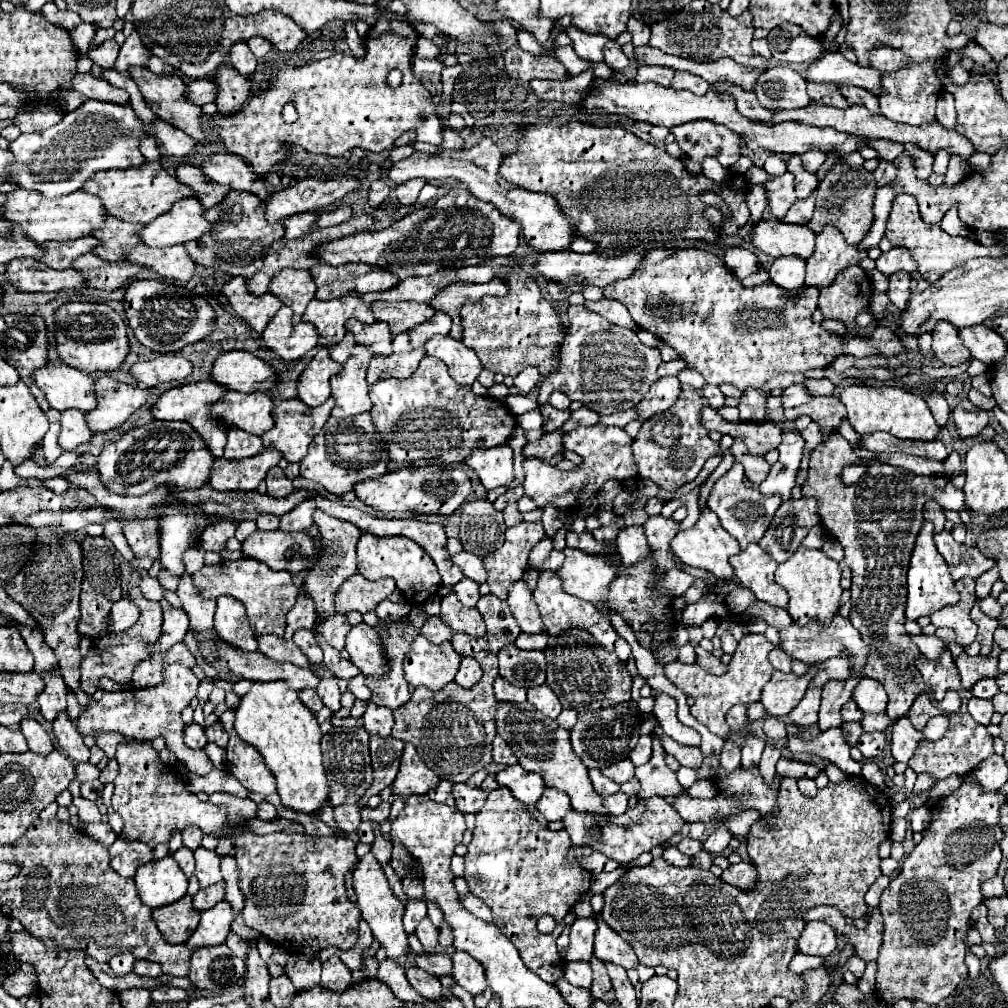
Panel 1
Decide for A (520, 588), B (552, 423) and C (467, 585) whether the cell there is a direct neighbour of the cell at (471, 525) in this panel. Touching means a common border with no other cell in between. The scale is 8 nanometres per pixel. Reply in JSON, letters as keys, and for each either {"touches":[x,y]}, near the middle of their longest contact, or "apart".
{"A":"apart","B":"apart","C":"apart"}

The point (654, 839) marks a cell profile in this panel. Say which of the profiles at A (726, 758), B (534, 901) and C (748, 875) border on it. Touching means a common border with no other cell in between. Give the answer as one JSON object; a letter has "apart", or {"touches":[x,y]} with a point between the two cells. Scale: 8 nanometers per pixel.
{"A":"apart","B":{"touches":[568,836]},"C":"apart"}

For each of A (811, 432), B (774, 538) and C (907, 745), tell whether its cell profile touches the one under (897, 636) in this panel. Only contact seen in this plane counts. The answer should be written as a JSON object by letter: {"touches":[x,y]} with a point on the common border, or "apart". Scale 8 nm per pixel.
{"A":{"touches":[817,446]},"B":{"touches":[818,505]},"C":{"touches":[898,717]}}

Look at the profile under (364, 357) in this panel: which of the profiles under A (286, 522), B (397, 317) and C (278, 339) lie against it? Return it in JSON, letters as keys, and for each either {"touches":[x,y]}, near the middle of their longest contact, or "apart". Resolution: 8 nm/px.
{"A":"apart","B":"apart","C":"apart"}

